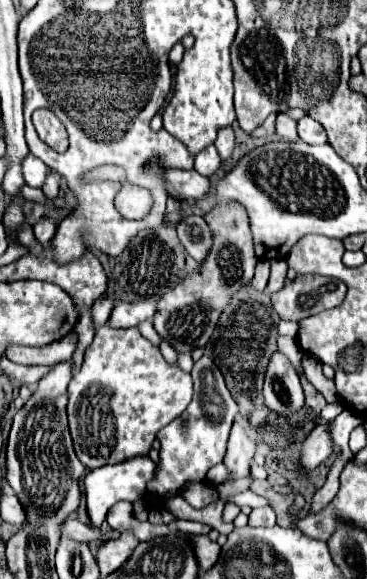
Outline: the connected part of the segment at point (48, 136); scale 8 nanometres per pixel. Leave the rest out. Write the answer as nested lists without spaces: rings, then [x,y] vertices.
[[[35,110],[33,112],[33,124],[37,128],[39,138],[49,144],[57,152],[65,152],[69,148],[69,136],[65,126],[55,118],[51,110]]]

